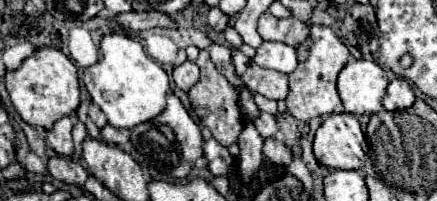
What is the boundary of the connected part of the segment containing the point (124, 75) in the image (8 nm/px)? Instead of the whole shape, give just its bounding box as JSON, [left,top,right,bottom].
[84,34,168,130]

